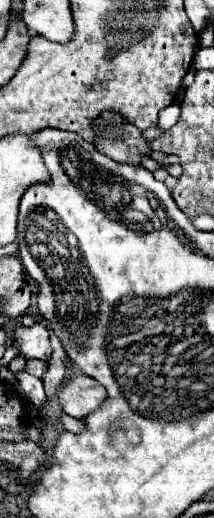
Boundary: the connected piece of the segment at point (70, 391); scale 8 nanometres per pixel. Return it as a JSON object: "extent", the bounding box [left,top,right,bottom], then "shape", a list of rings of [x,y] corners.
{"extent":[57,373,107,419],"shape":[[[73,373],[71,379],[67,379],[59,389],[57,397],[67,415],[83,419],[105,403],[107,393],[105,387],[101,387],[91,377],[85,377],[83,373]]]}

